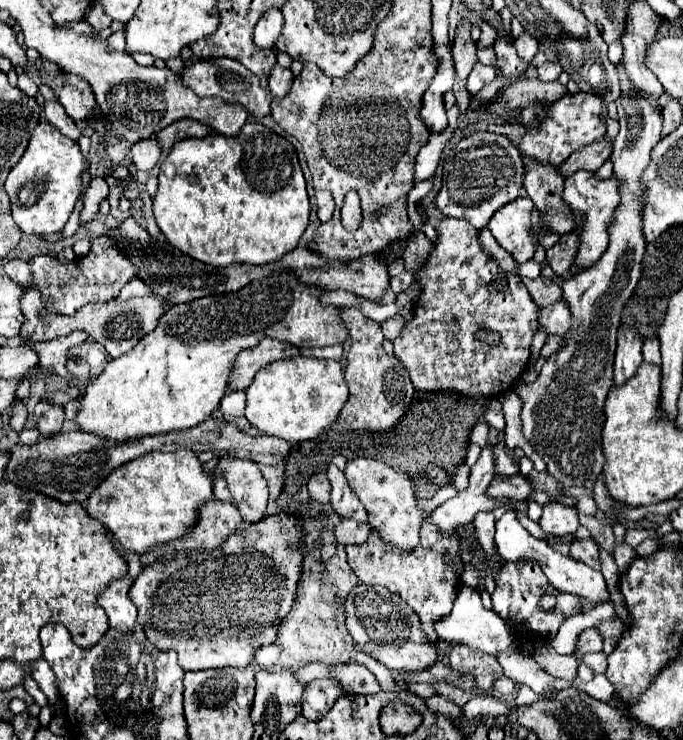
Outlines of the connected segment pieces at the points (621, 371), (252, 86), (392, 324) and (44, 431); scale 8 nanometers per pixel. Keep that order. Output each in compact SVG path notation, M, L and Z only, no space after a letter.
M619 328L619 340L617 340L617 352L615 352L615 386L621 386L625 380L629 380L637 366L643 362L641 354L643 338L637 334L637 330L625 330Z
M231 58L193 60L185 66L185 70L181 72L181 78L197 96L217 96L229 104L241 104L251 116L257 116L257 118L263 118L271 112L269 110L271 94L265 88L261 88L259 78L237 60L231 60Z
M393 316L393 318L385 320L385 322L381 322L381 330L385 334L385 340L393 342L399 336L399 332L403 330L403 326L405 326L405 322L403 322L401 316Z
M39 402L35 406L35 412L33 412L33 418L37 422L37 430L43 438L51 438L53 434L57 434L63 426L63 420L65 420L65 414L63 414L63 408L61 406L55 406L55 404L47 404L47 402Z

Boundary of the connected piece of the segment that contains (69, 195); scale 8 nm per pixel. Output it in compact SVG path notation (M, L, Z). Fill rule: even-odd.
M41 122L35 128L25 154L13 166L5 182L13 218L25 234L45 236L63 230L83 192L85 164L87 162L79 150L79 144L63 136L55 126Z

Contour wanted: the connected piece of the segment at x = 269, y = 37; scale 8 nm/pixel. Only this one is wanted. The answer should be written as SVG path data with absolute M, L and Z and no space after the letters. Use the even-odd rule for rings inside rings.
M271 8L267 10L261 20L255 26L255 34L253 34L253 44L257 48L275 48L275 40L279 38L283 28L283 14L279 8Z

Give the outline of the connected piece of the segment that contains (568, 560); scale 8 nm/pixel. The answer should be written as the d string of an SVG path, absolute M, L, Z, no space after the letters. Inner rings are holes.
M509 510L505 512L499 520L497 520L497 532L495 532L495 544L499 548L499 556L505 560L505 562L515 562L515 560L533 560L537 562L543 572L547 574L549 582L559 590L559 592L569 592L569 594L575 594L579 598L585 598L593 604L597 602L605 602L609 600L609 592L607 592L607 586L605 586L605 580L603 580L603 574L599 570L591 570L589 566L585 566L583 562L577 562L573 560L571 556L565 556L561 552L557 552L555 548L551 548L547 542L543 540L537 540L533 538L517 520L515 516L515 510Z

